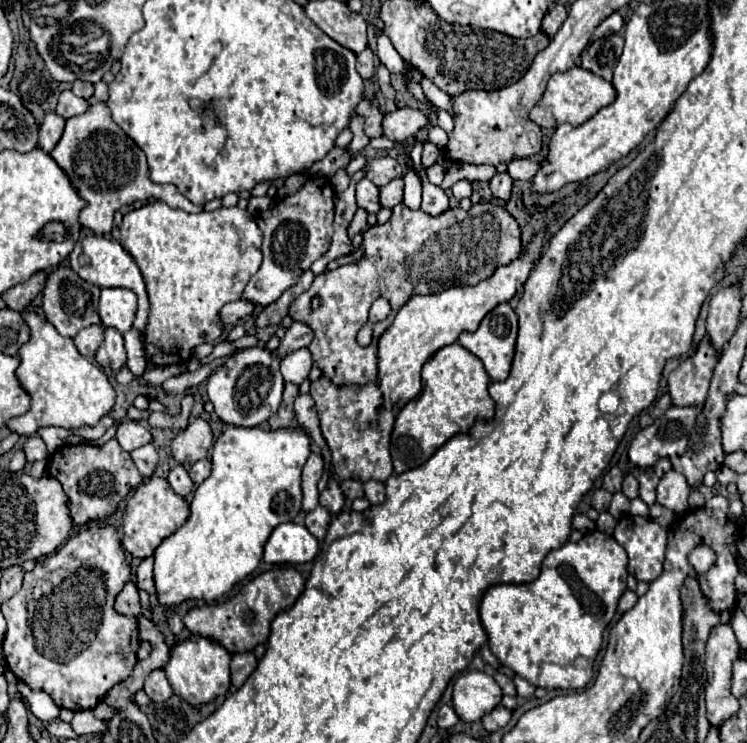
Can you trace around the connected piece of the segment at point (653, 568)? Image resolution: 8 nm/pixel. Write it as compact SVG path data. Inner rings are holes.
M624 516L616 524L614 538L628 554L630 574L644 582L652 582L660 576L668 544L666 528L650 516Z

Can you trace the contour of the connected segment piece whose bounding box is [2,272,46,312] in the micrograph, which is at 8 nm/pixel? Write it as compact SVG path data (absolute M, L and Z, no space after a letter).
M36 272L30 280L20 282L16 286L12 286L10 290L6 290L2 294L2 300L6 302L8 308L20 312L20 310L24 310L42 292L44 282L46 282L46 272Z

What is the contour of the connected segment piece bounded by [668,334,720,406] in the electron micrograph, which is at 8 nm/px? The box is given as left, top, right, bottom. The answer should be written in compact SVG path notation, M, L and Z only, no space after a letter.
M708 334L700 340L692 356L684 358L668 376L668 392L674 406L702 406L708 396L712 372L720 360L720 350L712 348Z

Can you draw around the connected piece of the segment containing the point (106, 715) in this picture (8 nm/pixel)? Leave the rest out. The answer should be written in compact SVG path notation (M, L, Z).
M100 702L93 710L92 710L94 716L96 718L101 719L101 720L109 720L111 719L114 715L118 714L119 711L108 706L105 702Z

